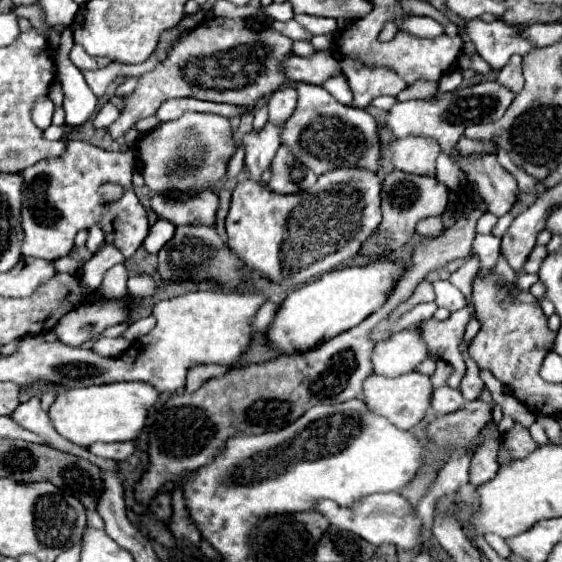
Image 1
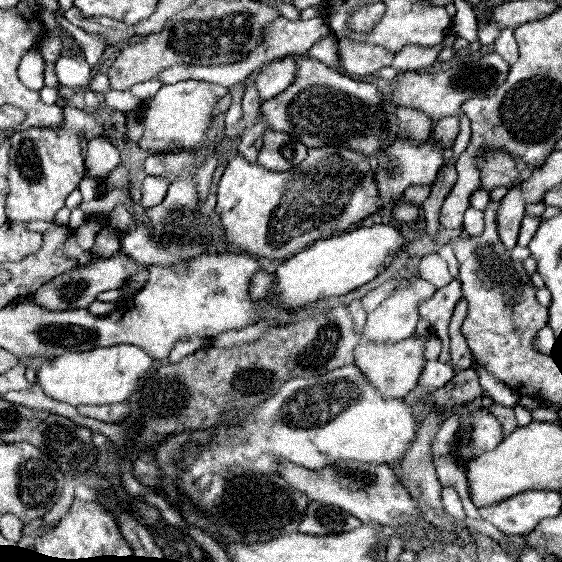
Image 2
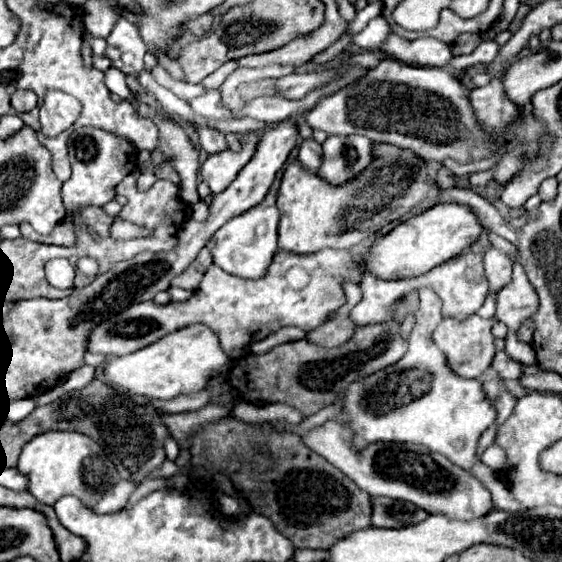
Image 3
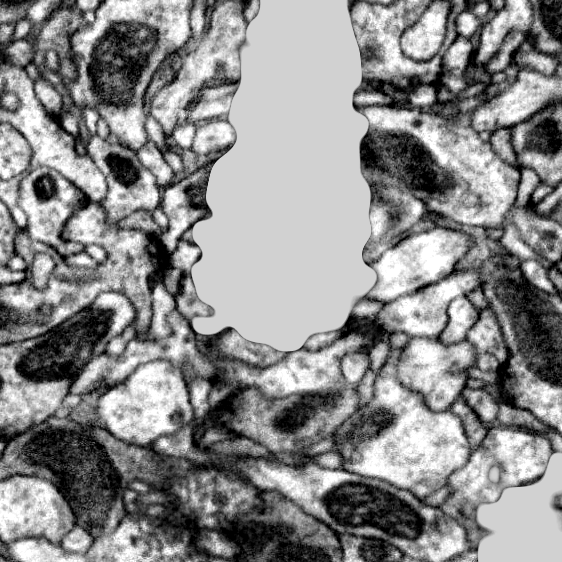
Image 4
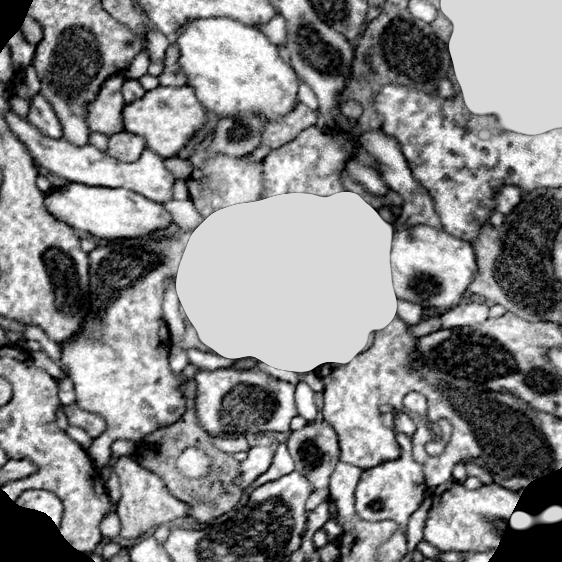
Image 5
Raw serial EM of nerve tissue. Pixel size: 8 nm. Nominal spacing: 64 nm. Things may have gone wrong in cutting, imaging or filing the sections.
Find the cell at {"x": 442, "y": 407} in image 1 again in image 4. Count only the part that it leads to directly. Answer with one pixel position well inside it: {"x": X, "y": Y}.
{"x": 485, "y": 404}

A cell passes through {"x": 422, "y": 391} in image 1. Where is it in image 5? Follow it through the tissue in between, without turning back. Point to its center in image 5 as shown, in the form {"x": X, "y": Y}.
{"x": 166, "y": 117}

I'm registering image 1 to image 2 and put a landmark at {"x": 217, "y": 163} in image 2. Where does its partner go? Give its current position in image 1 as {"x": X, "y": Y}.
{"x": 228, "y": 196}

